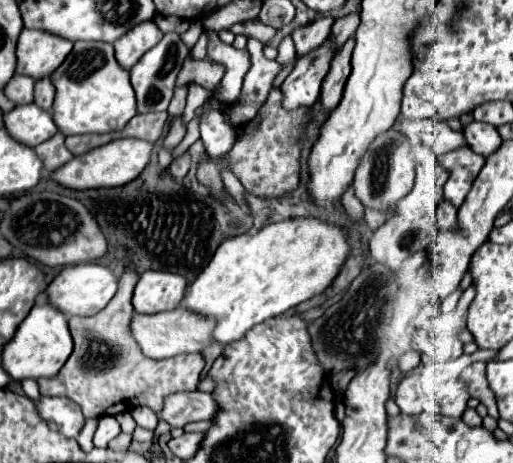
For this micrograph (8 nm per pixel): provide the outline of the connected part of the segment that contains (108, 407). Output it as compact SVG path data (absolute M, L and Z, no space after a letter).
M126 266L118 276L116 296L96 316L74 316L68 320L74 352L68 364L54 378L40 378L42 396L68 396L82 406L84 418L114 416L116 412L132 410L134 406L150 406L156 414L160 412L164 398L174 392L194 390L200 374L206 366L202 354L180 354L174 360L152 360L140 352L140 346L132 340L132 290L138 274L132 266Z

